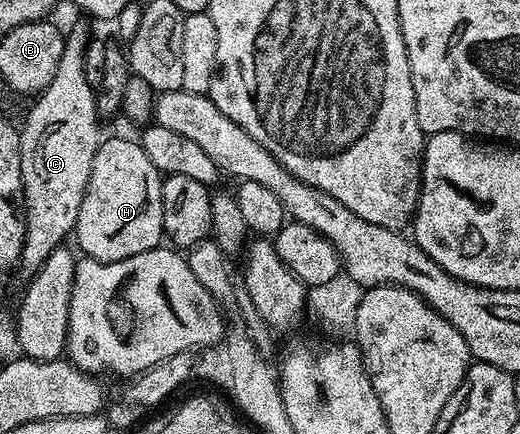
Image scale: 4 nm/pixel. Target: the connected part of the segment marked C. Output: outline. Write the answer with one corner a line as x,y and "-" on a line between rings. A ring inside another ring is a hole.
82,28
65,33
64,54
52,82
33,101
26,121
20,124
20,170
26,213
26,237
20,268
33,274
44,266
52,250
63,247
76,226
80,202
92,174
92,158
100,143
96,88
84,75
88,37

